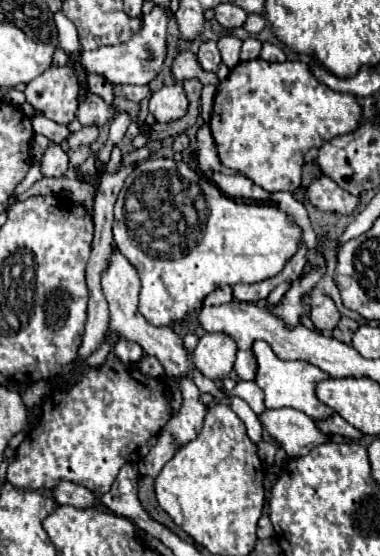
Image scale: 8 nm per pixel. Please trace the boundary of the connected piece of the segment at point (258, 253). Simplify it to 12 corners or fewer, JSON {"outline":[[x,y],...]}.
{"outline":[[172,158],[134,166],[116,248],[152,326],[276,276],[302,230]]}

